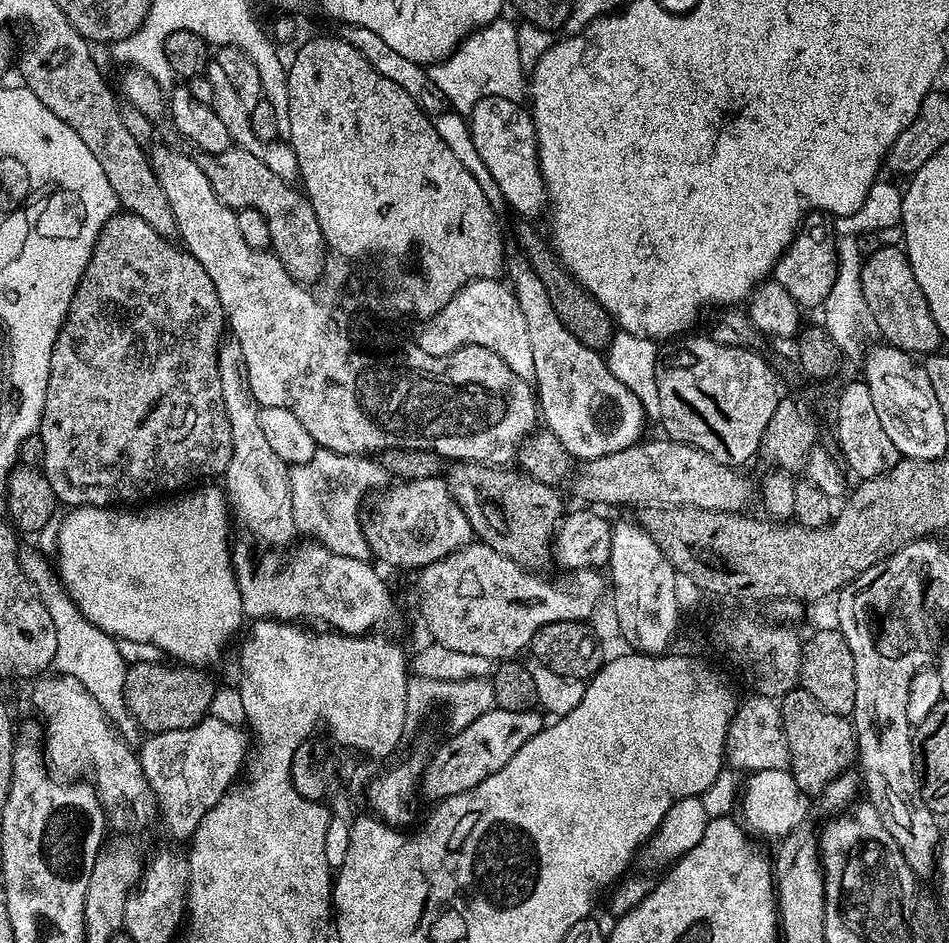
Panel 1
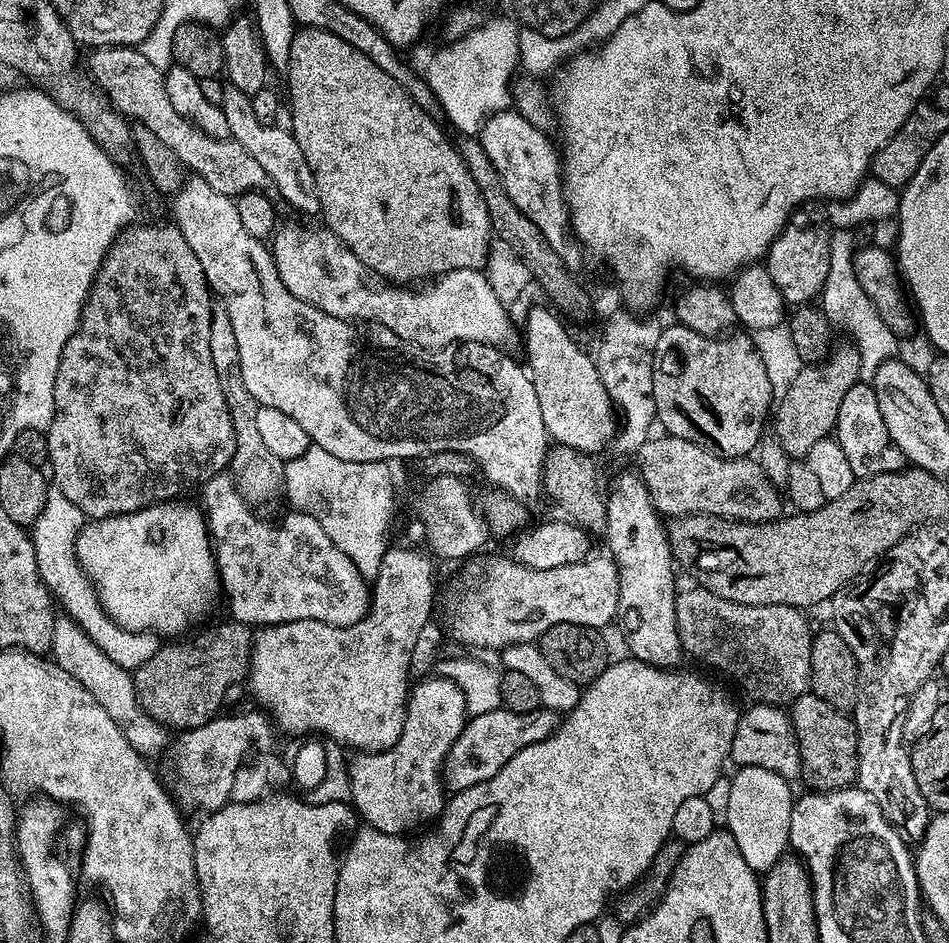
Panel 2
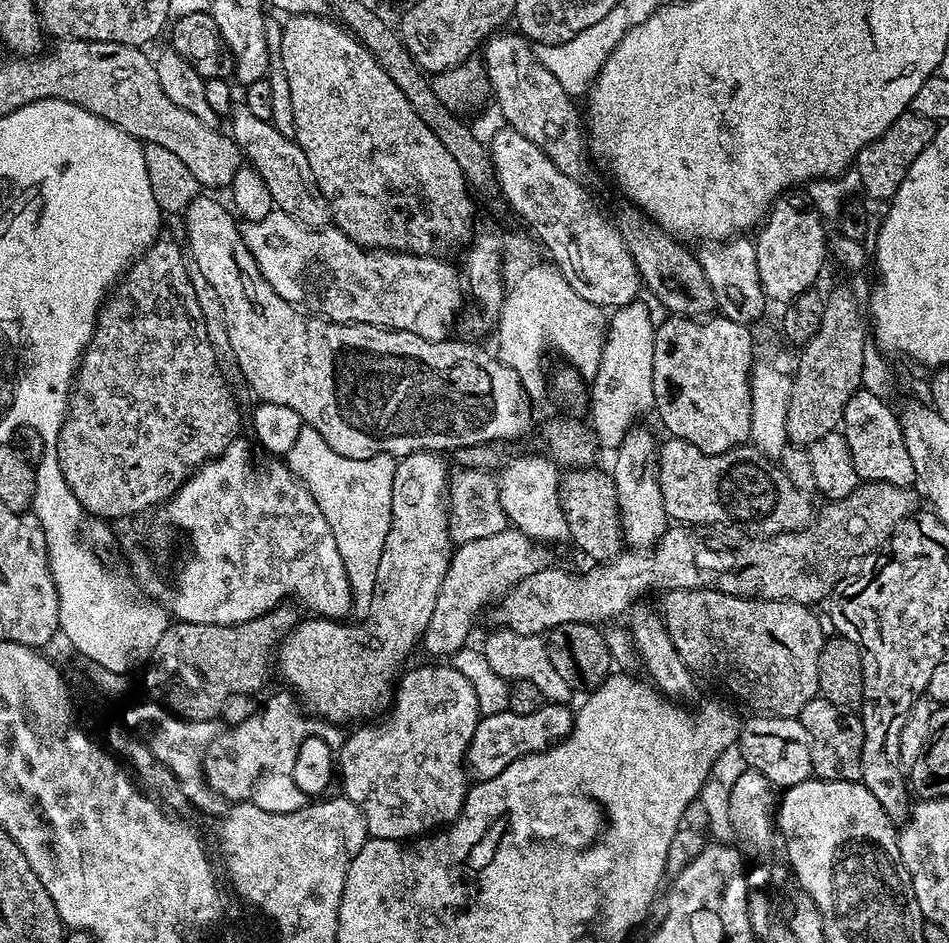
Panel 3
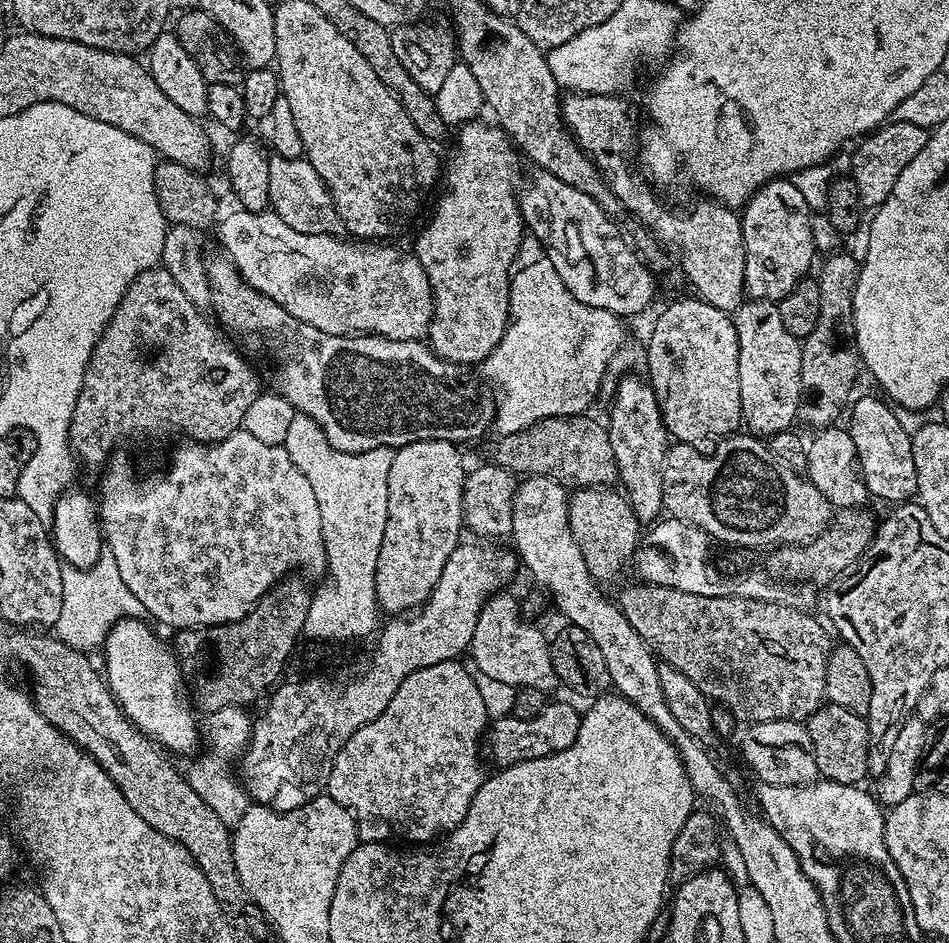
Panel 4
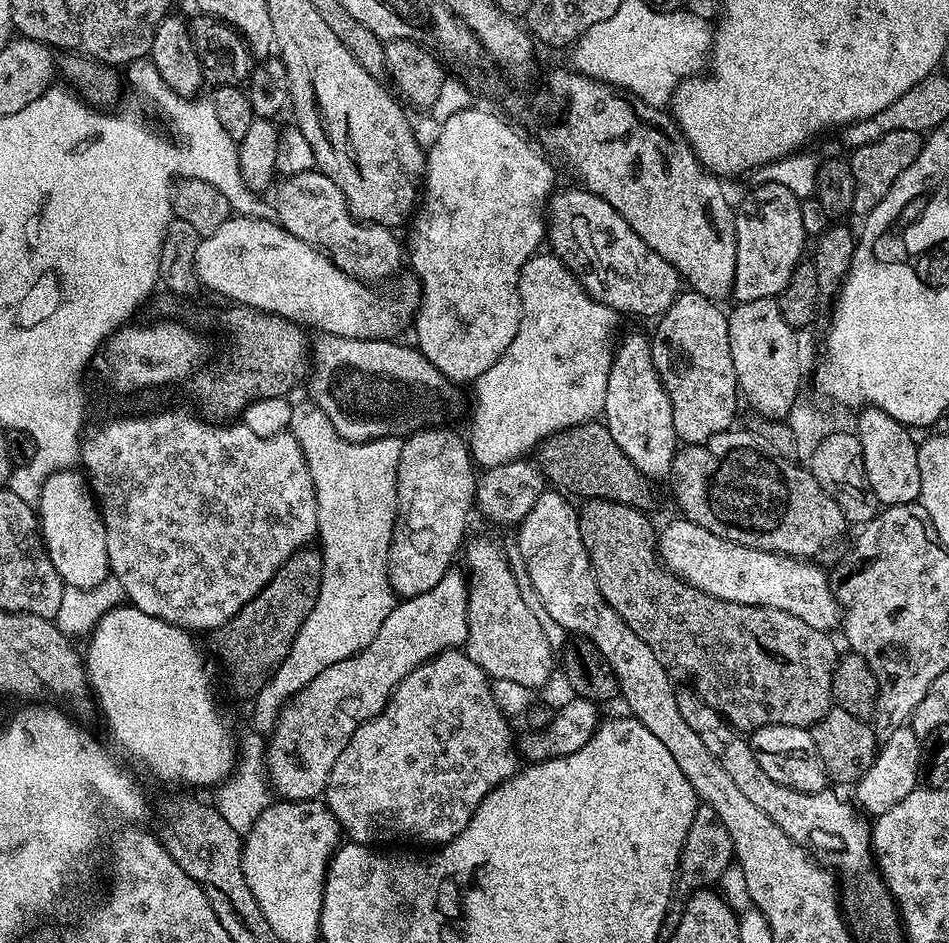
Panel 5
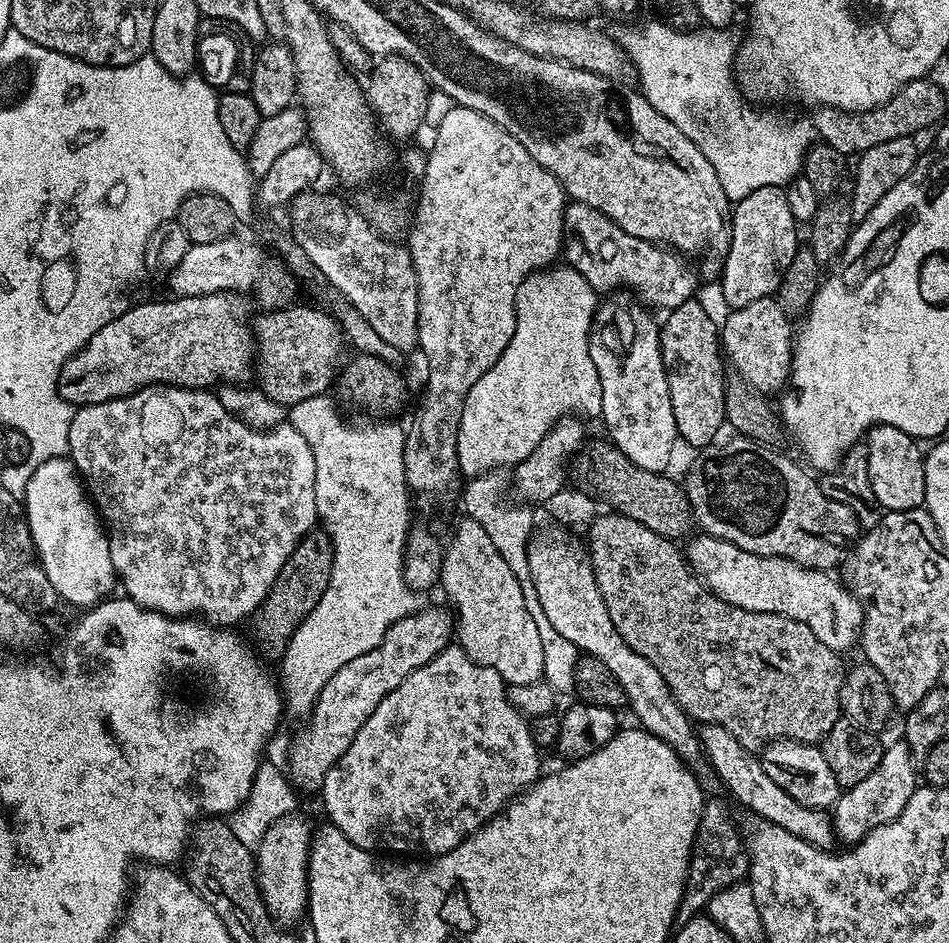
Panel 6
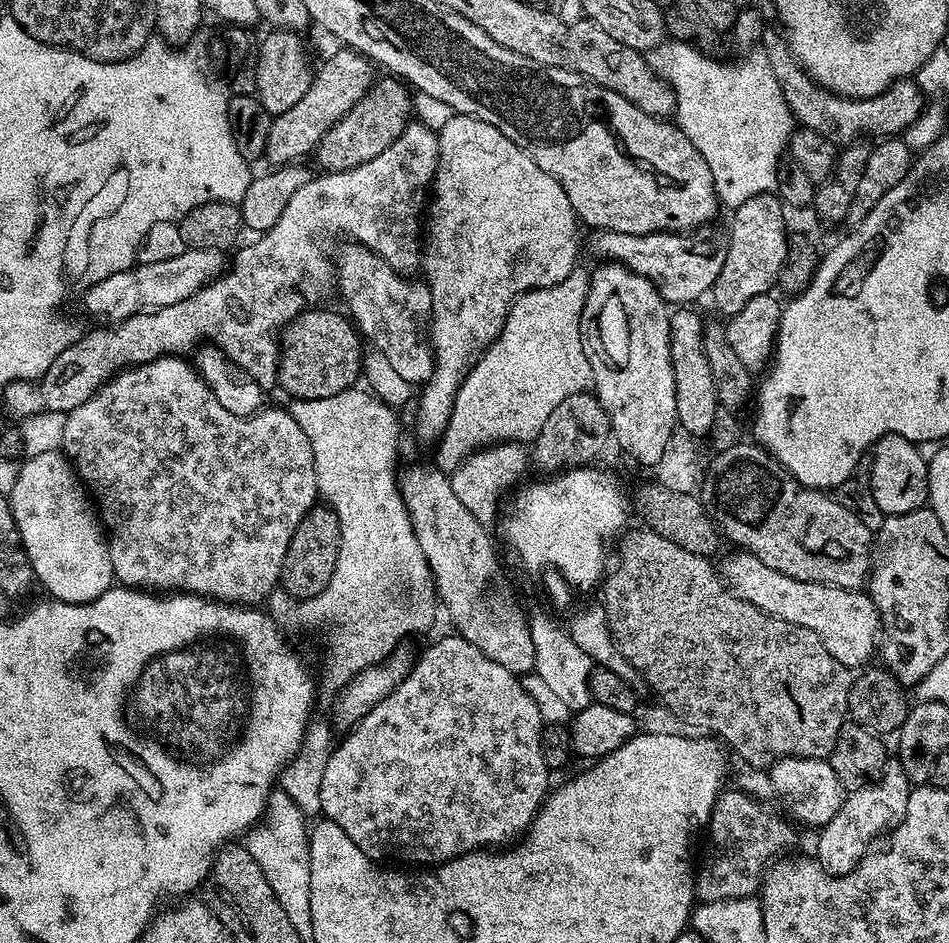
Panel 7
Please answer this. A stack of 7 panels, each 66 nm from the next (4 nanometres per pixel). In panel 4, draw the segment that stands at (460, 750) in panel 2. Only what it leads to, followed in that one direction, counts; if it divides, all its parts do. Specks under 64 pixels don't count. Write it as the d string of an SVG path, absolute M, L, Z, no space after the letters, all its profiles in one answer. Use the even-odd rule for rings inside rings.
M564 700L545 703L542 714L534 714L534 718L518 718L504 716L501 720L492 720L486 733L486 748L492 751L492 760L500 768L509 768L523 760L546 758L550 754L558 754L570 746L574 746L574 738L578 738L578 728L582 712L578 707L567 704Z

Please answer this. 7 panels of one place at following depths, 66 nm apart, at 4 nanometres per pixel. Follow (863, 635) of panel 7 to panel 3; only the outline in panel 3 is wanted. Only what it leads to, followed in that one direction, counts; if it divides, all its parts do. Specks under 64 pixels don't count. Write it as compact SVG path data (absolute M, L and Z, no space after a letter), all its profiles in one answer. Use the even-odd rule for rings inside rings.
M669 526L657 544L643 550L621 551L615 560L592 566L585 576L571 576L555 566L538 570L538 574L530 574L521 580L495 605L499 623L523 636L540 636L566 622L600 626L603 620L612 620L624 611L627 613L633 607L632 602L643 592L652 592L655 588L701 587L702 569L696 564L697 545L692 544L688 532L691 531L684 526Z

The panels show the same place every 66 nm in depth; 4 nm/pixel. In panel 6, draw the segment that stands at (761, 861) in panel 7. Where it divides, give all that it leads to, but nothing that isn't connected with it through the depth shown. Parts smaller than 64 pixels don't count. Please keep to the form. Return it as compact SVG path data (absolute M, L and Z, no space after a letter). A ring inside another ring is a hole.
M709 799L704 805L700 828L696 831L696 845L692 848L692 861L688 863L688 882L684 886L684 896L676 911L676 924L690 922L693 916L703 913L708 903L720 889L739 884L748 874L748 854L746 840L736 829L736 820L724 800Z

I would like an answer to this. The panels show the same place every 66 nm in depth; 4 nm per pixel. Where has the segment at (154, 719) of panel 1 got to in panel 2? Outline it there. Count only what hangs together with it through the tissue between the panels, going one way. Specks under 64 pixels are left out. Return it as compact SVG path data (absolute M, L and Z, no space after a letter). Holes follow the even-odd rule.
M227 622L208 628L196 644L164 642L157 652L132 672L138 702L150 718L169 730L187 730L202 726L221 711L224 695L232 684L245 679L252 657L254 632L249 625Z

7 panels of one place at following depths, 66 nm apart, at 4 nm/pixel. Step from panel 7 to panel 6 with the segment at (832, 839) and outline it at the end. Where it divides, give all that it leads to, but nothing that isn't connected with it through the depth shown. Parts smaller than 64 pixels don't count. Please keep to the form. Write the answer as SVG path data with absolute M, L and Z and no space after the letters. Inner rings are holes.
M904 742L892 745L889 743L878 766L874 766L874 774L870 774L870 778L862 778L862 782L858 782L853 788L841 791L834 807L835 835L839 839L841 836L848 846L855 845L870 830L898 818L906 802L910 802L910 798L916 793L917 787L918 764L913 759L910 748Z

